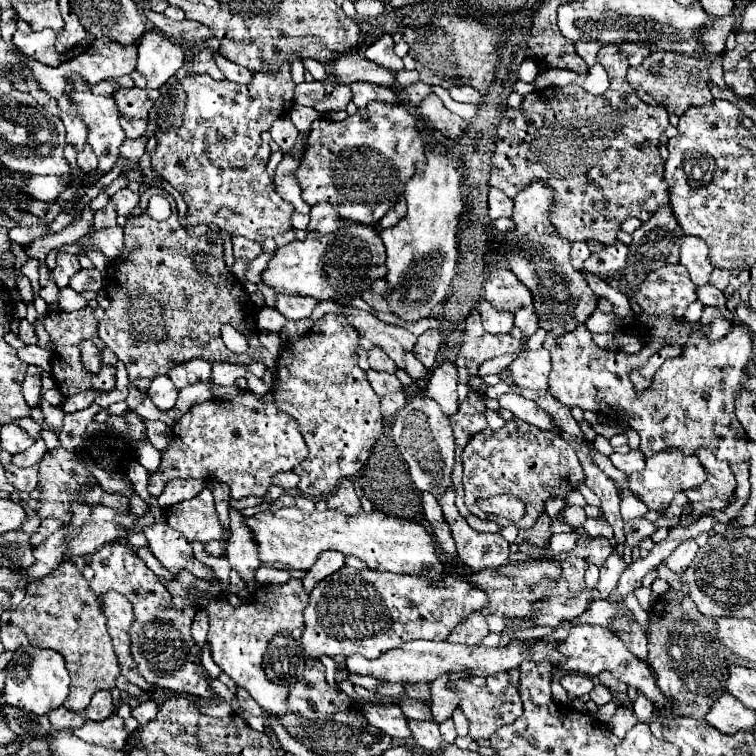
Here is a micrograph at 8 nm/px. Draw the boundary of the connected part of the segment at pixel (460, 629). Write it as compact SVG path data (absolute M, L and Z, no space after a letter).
M470 613L454 631L448 635L446 641L450 643L466 643L478 645L488 635L488 623L480 613Z

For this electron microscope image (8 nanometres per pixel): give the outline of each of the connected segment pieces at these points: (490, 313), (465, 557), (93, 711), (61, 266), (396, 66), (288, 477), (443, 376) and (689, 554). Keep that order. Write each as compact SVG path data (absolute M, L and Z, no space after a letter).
M482 301L478 305L478 313L480 313L480 319L482 319L482 325L488 333L492 335L500 335L500 333L510 333L512 327L514 327L514 315L510 313L502 313L498 311L496 307L492 307L490 303Z
M446 491L440 497L440 507L444 511L446 523L452 529L452 537L456 539L458 557L464 565L474 571L482 569L498 569L508 563L508 541L498 533L478 533L468 521L458 513L454 505L454 491Z
M96 691L90 705L86 707L84 715L90 721L102 721L102 719L108 719L110 715L114 715L114 703L110 697L110 691Z
M58 253L58 257L56 257L56 269L52 271L52 277L54 277L58 289L68 287L72 275L78 273L80 269L82 269L82 267L80 267L80 261L78 261L76 255L70 255L70 253Z
M382 35L374 45L370 45L366 49L366 59L370 59L370 61L374 61L394 73L404 69L402 59L398 55L394 55L394 41L390 35Z
M288 471L288 473L278 473L278 475L274 475L274 485L282 487L282 489L296 489L296 485L298 485L298 475L292 473L292 471Z
M442 363L438 369L432 371L432 377L428 379L428 385L424 389L424 395L434 399L442 411L450 417L458 413L458 371L450 363Z
M694 539L682 541L682 543L672 551L672 555L666 557L664 565L670 567L670 571L674 571L674 573L682 573L682 571L686 571L686 567L692 563L692 559L696 557L696 553L698 553L698 545L696 545Z

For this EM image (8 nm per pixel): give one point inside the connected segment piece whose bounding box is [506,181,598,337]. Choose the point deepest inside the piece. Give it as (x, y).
(538, 257)

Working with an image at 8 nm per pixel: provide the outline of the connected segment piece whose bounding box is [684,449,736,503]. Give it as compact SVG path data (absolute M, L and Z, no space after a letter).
M698 449L694 455L706 469L706 481L698 487L692 487L690 491L684 491L688 501L698 503L698 501L708 501L712 497L732 495L736 489L736 479L734 479L734 473L730 471L728 461L716 459L716 455L712 455L706 449Z

